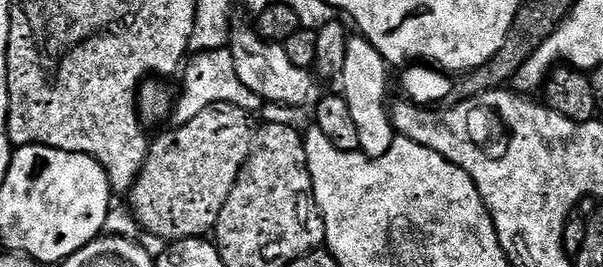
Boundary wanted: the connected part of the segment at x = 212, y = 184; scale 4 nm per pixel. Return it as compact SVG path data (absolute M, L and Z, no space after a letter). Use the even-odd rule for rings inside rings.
M236 102L211 104L202 114L190 118L190 122L151 141L146 162L130 193L130 211L144 229L166 242L204 238L215 229L218 214L222 214L222 206L226 206L226 198L230 198L230 190L250 154L254 123L248 115L249 109Z

